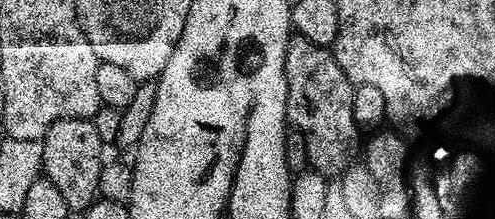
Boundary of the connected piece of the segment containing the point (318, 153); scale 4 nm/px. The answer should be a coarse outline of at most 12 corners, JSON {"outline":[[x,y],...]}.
{"outline":[[292,36],[287,119],[307,164],[356,164],[355,86],[330,48]]}

